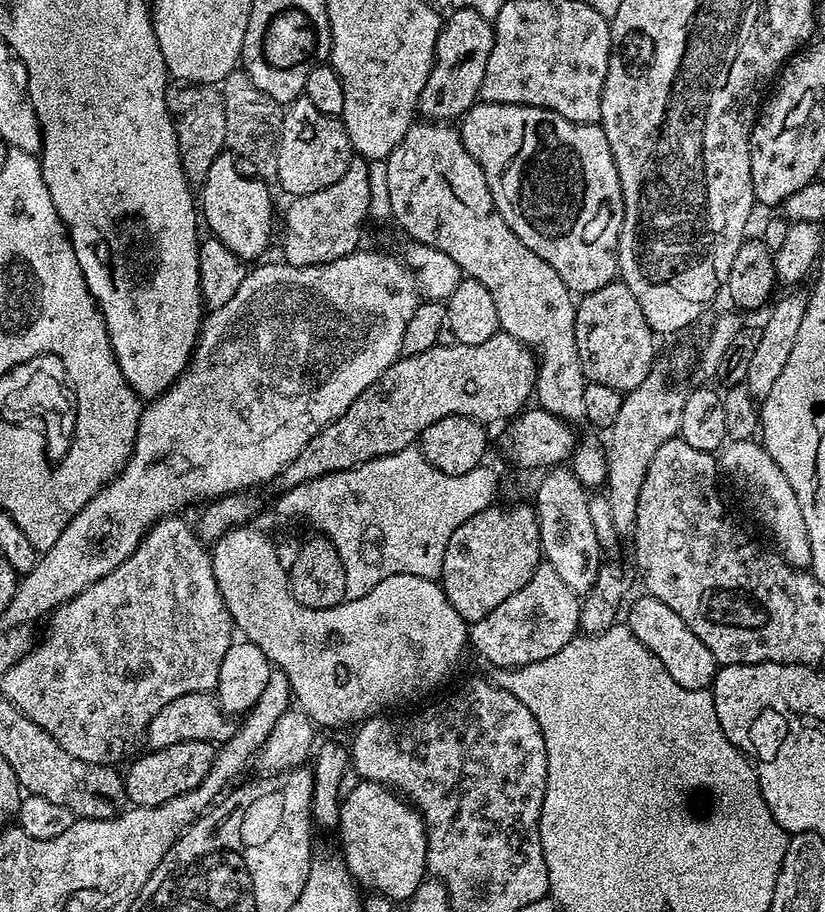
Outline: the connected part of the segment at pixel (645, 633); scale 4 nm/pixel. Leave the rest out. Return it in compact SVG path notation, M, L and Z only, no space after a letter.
M647 594L641 597L631 606L626 626L662 662L674 682L686 689L709 689L718 671L714 654L664 602Z

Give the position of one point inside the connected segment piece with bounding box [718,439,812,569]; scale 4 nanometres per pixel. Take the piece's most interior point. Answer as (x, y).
(748, 463)

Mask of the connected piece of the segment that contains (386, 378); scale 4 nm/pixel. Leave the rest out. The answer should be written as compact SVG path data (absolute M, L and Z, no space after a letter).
M498 331L486 342L477 344L458 344L455 342L441 342L435 348L422 350L422 354L413 356L401 355L395 360L330 426L326 426L286 466L276 477L274 484L277 489L293 488L302 486L302 482L310 482L314 478L322 478L327 472L341 472L356 468L359 464L365 464L371 460L377 460L383 456L394 454L403 448L413 447L418 438L431 426L438 422L438 418L447 416L465 416L471 420L479 420L485 426L493 426L499 420L508 422L513 419L533 399L536 386L536 373L538 360L531 348L518 338L510 334Z

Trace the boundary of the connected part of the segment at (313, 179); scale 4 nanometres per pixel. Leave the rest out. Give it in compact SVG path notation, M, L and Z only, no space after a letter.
M303 95L287 105L281 122L280 145L277 147L276 180L289 192L289 197L314 194L314 190L326 190L326 186L334 186L334 182L338 182L338 178L346 174L353 158L352 143L344 129L343 119L330 114L322 114L322 110L317 110L314 102L310 102L310 98Z

